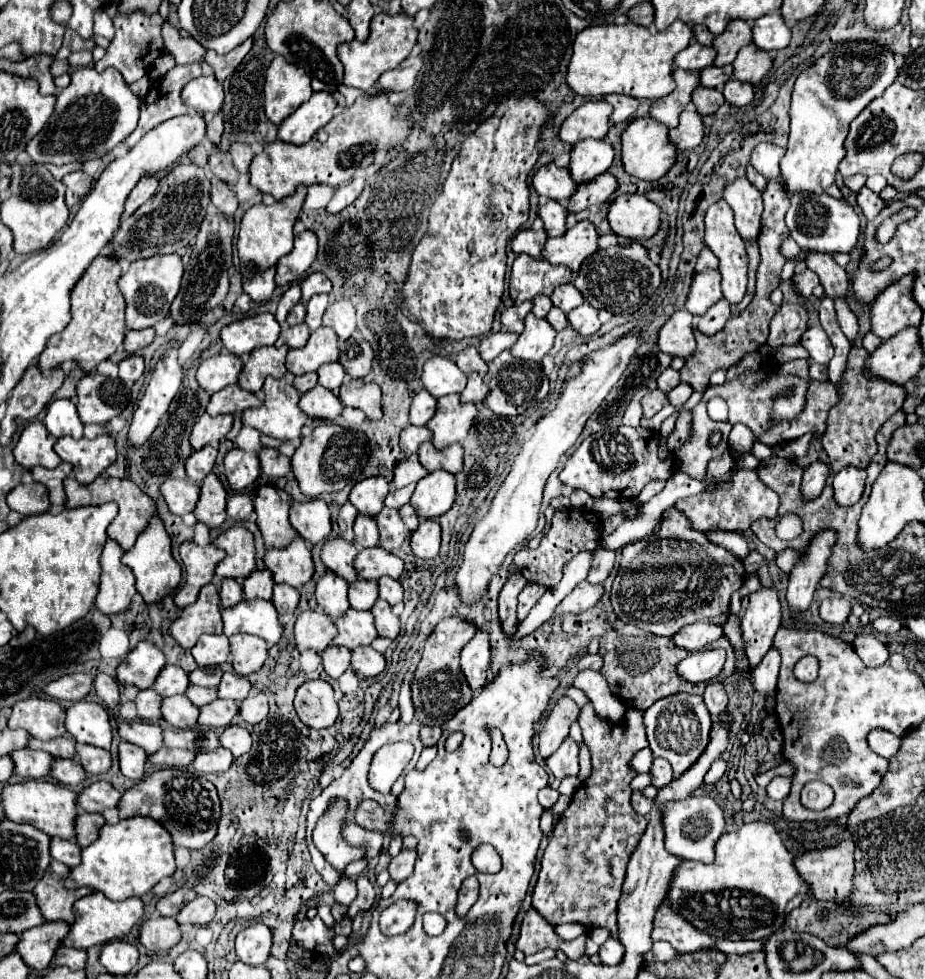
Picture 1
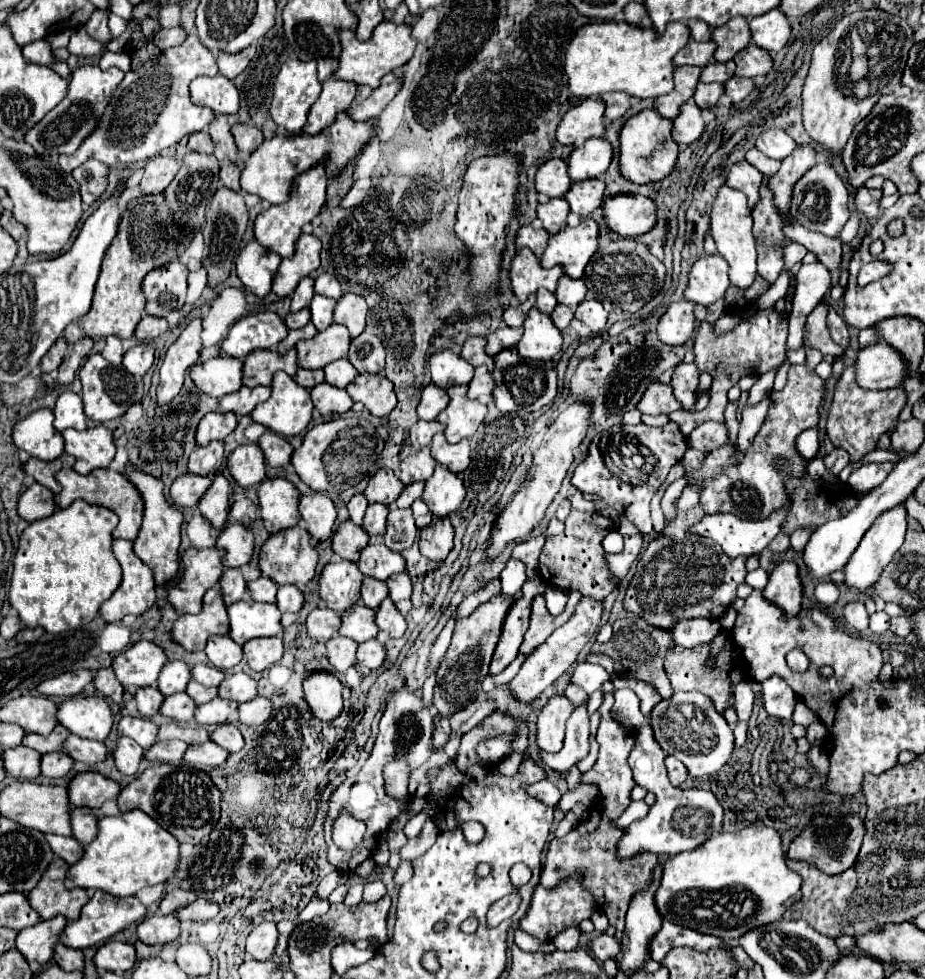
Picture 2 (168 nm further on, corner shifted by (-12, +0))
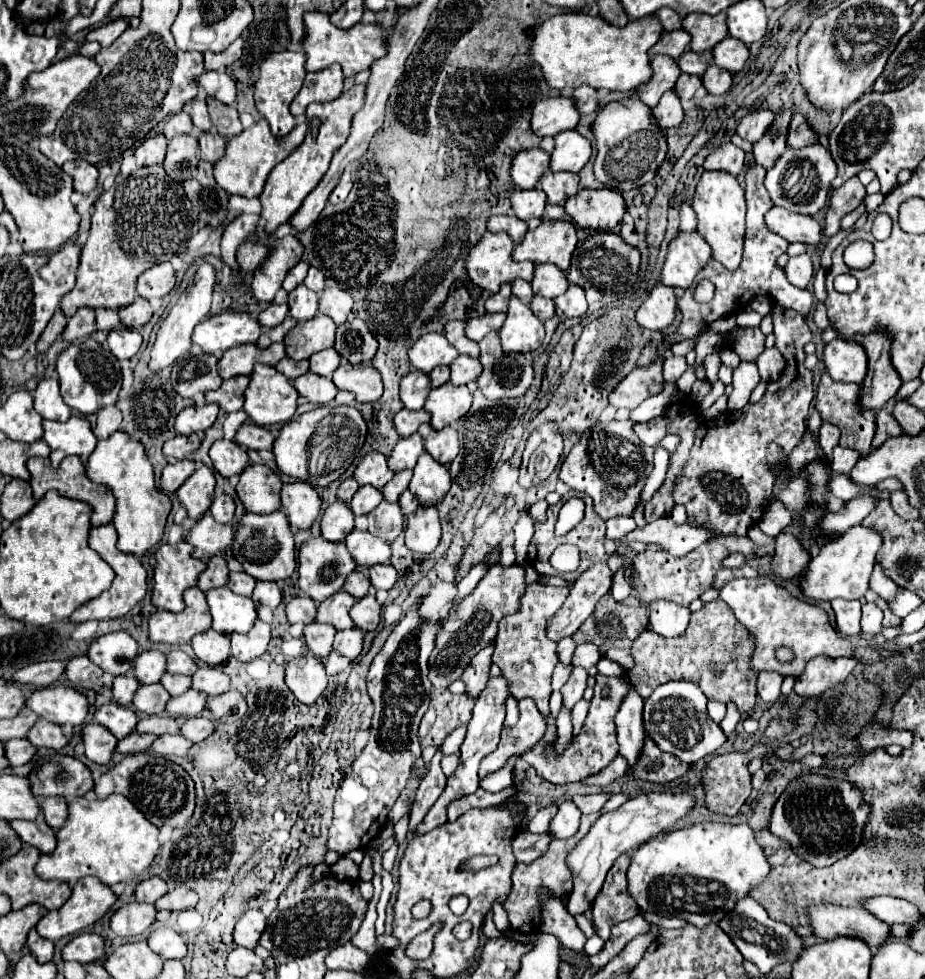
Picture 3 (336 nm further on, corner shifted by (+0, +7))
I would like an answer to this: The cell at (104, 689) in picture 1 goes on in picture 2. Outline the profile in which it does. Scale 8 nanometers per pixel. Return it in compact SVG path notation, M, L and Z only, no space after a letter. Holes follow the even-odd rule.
M108 667L108 669L100 669L94 677L94 687L106 697L106 699L112 699L114 703L122 705L122 695L124 695L124 687L118 683L114 671Z

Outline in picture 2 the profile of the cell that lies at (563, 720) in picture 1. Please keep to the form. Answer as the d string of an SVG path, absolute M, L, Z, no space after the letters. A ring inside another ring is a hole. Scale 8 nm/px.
M564 695L550 697L548 705L538 715L538 745L546 753L554 753L562 749L562 739L566 731L566 719L572 715L574 705Z

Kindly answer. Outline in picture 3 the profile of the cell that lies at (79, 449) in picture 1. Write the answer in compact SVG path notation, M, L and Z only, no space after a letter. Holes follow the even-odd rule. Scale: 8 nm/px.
M70 416L66 422L44 420L42 424L42 440L50 446L50 462L54 468L58 468L58 464L72 454L86 460L96 448L96 436L90 430L90 422L82 416Z

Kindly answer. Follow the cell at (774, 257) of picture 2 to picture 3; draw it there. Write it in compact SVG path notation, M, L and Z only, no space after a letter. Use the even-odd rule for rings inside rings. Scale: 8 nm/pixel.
M780 110L776 112L774 124L766 130L766 136L754 144L754 160L756 164L762 164L766 170L774 166L774 160L784 152L786 148L786 132L790 126L790 120L794 116L794 110Z

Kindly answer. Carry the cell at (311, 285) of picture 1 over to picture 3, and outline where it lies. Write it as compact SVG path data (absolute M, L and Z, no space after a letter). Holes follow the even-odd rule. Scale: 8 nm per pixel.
M310 268L304 284L306 284L310 290L314 290L314 292L320 294L320 292L324 290L324 274L322 274L318 268Z

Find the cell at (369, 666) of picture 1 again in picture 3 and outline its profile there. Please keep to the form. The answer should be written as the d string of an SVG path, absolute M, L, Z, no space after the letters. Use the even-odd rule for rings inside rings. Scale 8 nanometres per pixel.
M358 628L338 630L334 638L334 650L346 656L348 660L356 660L362 652L362 640L364 640L364 632Z

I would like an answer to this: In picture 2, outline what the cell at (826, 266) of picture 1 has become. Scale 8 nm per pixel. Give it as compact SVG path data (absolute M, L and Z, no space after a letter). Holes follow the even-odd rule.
M794 221L792 225L786 227L784 231L786 237L794 239L796 243L802 243L810 253L814 253L818 257L818 261L822 265L826 265L828 271L840 269L840 261L842 261L842 245L838 239L830 239L822 233L814 233L804 229L798 221Z

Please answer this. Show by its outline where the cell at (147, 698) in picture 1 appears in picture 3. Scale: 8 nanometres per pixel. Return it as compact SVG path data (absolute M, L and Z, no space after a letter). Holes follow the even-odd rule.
M132 674L114 676L114 682L112 682L112 698L114 698L114 702L118 702L120 706L132 706L132 696L134 696L138 686L140 684Z

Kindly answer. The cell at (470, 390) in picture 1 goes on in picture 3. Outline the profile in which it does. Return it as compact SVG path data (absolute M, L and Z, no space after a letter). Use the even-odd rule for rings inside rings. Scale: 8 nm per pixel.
M464 354L464 356L458 356L454 364L450 364L450 372L452 372L452 384L460 386L476 380L482 374L482 364L480 360L474 360Z

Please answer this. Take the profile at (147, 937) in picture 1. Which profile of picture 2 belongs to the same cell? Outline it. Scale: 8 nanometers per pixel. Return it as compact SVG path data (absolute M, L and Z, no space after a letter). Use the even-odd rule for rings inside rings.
M152 915L138 925L138 939L146 945L166 945L180 935L180 921L176 915Z

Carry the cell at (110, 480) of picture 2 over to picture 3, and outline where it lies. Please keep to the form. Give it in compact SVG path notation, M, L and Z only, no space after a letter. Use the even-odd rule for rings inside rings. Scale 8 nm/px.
M66 456L60 464L58 470L54 470L50 466L50 460L48 458L30 458L26 462L26 468L30 472L30 486L32 486L32 494L34 498L42 498L46 490L58 490L62 496L70 496L72 500L82 500L86 504L92 506L92 516L90 516L90 524L92 526L98 526L98 524L106 524L112 520L112 514L114 514L114 496L110 496L112 492L108 492L108 488L102 484L96 484L92 480L88 480L86 472L84 472L84 466L80 462L78 456Z

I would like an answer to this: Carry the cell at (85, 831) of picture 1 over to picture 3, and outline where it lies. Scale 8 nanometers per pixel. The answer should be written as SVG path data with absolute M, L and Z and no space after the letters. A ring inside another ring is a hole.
M48 796L40 802L44 820L50 828L58 830L64 822L66 822L66 800L58 798L58 796Z

